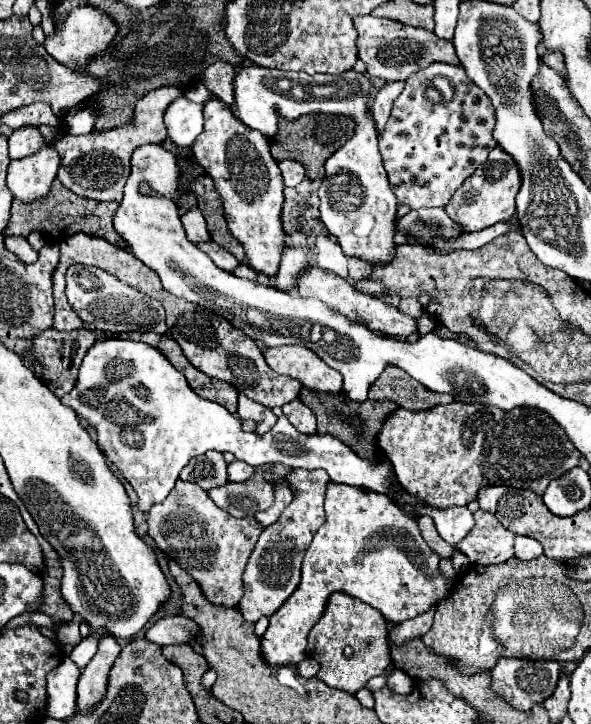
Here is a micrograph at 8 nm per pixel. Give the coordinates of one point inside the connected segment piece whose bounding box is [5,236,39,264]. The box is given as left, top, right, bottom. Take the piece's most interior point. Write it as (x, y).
(18, 244)

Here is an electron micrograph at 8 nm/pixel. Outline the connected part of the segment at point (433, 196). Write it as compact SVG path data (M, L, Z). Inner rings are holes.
M431 64L405 80L405 90L393 102L391 116L379 136L379 152L385 162L389 186L399 204L409 208L445 208L455 190L475 172L497 146L493 138L495 106L473 80L451 64ZM435 76L449 78L455 96L449 102L431 102L425 96Z

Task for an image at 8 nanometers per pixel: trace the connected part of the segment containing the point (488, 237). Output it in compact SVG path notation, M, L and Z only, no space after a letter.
M499 222L487 230L479 230L479 232L469 232L469 234L463 234L461 238L455 238L455 240L449 240L449 242L443 242L443 240L437 240L433 242L433 246L441 252L449 252L449 250L457 250L457 248L465 248L465 250L475 250L479 246L485 246L487 242L491 242L493 238L501 236L501 234L507 234L507 232L515 232L515 230L521 230L519 224L515 222Z

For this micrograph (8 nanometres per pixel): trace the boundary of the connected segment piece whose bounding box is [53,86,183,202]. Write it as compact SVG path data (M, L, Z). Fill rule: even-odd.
M163 86L143 96L143 100L139 100L139 104L135 106L135 120L131 120L131 124L123 124L123 128L115 128L111 132L91 132L85 136L63 134L53 144L53 148L61 156L61 168L57 174L59 182L83 198L121 202L123 186L131 170L129 160L133 150L143 144L161 144L165 140L167 130L163 124L163 112L173 100L181 96L183 96L183 90L175 86Z

